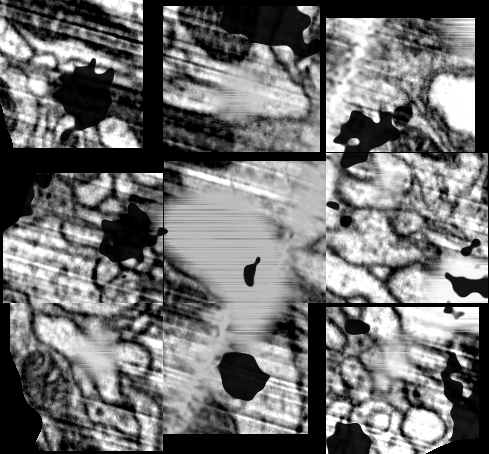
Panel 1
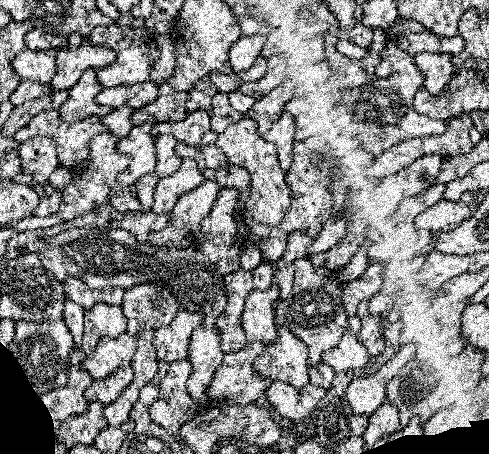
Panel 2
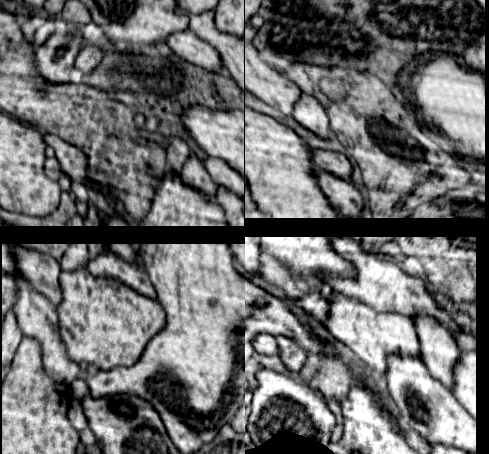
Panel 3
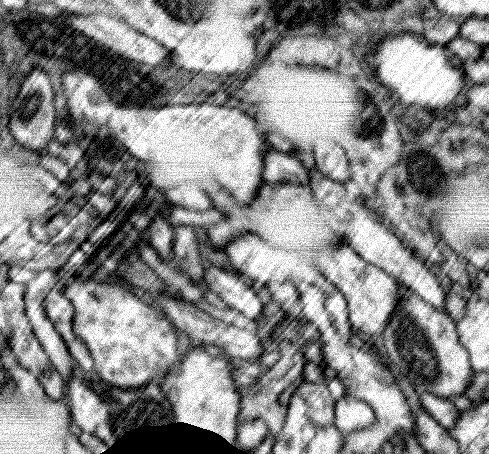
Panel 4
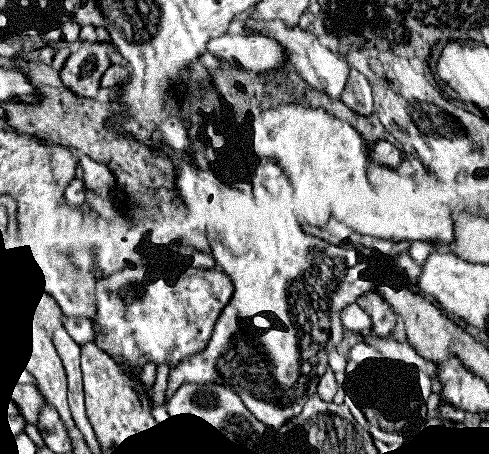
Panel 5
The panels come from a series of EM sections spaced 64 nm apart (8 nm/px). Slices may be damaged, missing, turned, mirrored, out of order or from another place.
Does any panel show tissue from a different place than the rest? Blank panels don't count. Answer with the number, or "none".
2

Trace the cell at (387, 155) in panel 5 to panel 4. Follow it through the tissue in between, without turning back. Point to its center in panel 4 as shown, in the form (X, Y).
(280, 142)

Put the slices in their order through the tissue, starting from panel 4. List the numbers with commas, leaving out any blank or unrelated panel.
4, 1, 3, 5

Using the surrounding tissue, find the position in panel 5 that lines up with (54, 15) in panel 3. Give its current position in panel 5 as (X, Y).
(71, 45)

